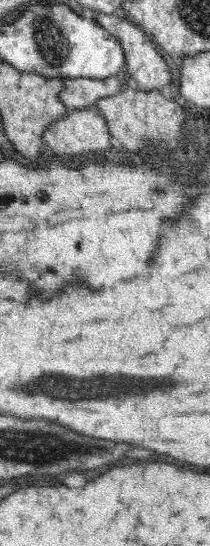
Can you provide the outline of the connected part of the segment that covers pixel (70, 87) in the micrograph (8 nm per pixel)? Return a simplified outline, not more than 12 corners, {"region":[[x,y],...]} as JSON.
{"region":[[117,77],[63,79],[68,110],[84,111],[123,92]]}

